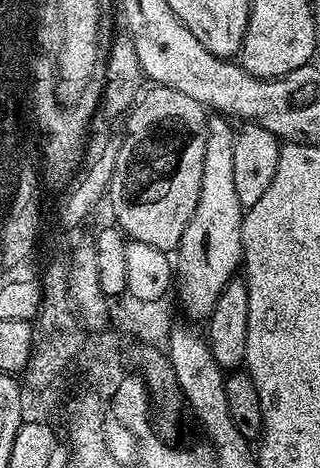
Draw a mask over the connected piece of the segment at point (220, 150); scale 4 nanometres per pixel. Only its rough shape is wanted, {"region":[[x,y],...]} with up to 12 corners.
{"region":[[207,117],[197,210],[173,256],[179,304],[202,321],[243,262],[237,132]]}

